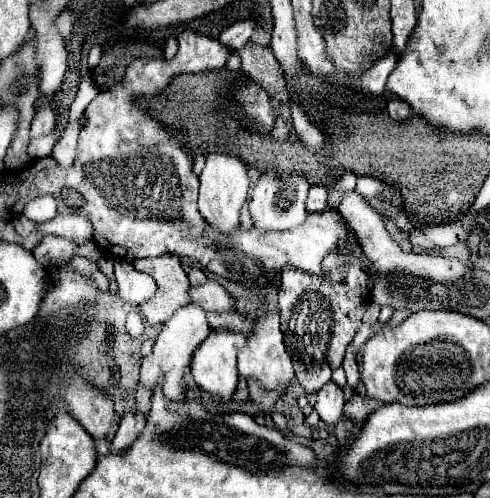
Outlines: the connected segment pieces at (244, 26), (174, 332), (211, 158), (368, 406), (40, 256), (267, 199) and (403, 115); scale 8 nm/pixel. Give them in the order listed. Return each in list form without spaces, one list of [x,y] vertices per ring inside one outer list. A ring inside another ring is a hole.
[[[239,21],[231,27],[227,27],[221,35],[219,41],[227,47],[231,47],[231,51],[239,51],[245,47],[245,43],[251,39],[251,33],[255,31],[257,23],[255,21]]]
[[[191,303],[187,307],[181,307],[179,311],[175,311],[175,315],[163,323],[163,329],[159,331],[159,337],[155,341],[153,353],[149,357],[143,357],[141,361],[141,383],[149,389],[155,387],[155,383],[163,377],[163,393],[169,399],[183,399],[185,397],[185,379],[183,375],[189,369],[189,361],[193,351],[207,339],[207,335],[211,333],[209,323],[207,323],[207,313],[203,311],[203,307]]]
[[[207,155],[207,163],[199,175],[199,181],[199,213],[203,219],[221,233],[233,231],[239,225],[239,209],[247,199],[247,165],[241,159],[231,159],[231,155]]]
[[[357,393],[345,403],[343,407],[343,413],[347,419],[355,421],[357,425],[361,425],[369,413],[373,413],[381,403],[375,401],[375,399],[369,399],[369,397],[359,397]]]
[[[47,235],[33,249],[33,257],[39,263],[43,263],[43,265],[49,265],[49,263],[69,263],[75,257],[75,249],[77,249],[75,241],[69,241],[65,237]]]
[[[275,171],[263,173],[253,189],[251,203],[249,203],[249,213],[251,213],[253,225],[261,231],[281,231],[281,229],[299,227],[307,215],[305,199],[307,199],[309,187],[311,185],[301,175],[291,175],[291,173],[279,175]]]
[[[401,99],[389,101],[387,111],[389,111],[389,117],[395,119],[395,121],[405,121],[411,115],[411,107],[405,101],[401,101]]]

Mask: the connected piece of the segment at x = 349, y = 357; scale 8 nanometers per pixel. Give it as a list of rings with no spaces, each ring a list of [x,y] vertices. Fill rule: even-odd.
[[[353,347],[347,349],[347,355],[343,359],[343,367],[345,367],[345,373],[347,373],[347,383],[355,389],[361,371],[359,371],[359,365],[357,365],[357,351]]]

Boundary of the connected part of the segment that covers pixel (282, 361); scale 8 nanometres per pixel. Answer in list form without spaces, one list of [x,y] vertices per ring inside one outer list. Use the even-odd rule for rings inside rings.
[[[265,313],[261,317],[255,319],[255,329],[249,335],[243,351],[239,351],[237,355],[237,363],[239,363],[239,375],[249,379],[257,379],[265,389],[275,389],[281,383],[291,383],[295,379],[293,375],[293,367],[291,367],[291,359],[284,345],[283,333],[279,327],[279,313]],[[259,339],[259,343],[257,343]]]

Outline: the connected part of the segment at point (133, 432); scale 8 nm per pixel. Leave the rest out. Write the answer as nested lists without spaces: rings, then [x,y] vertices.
[[[139,409],[127,411],[121,417],[117,433],[115,433],[113,441],[111,441],[111,451],[119,453],[119,451],[127,449],[139,437],[139,433],[143,431],[143,425],[145,425],[145,417],[143,417],[143,413]]]

